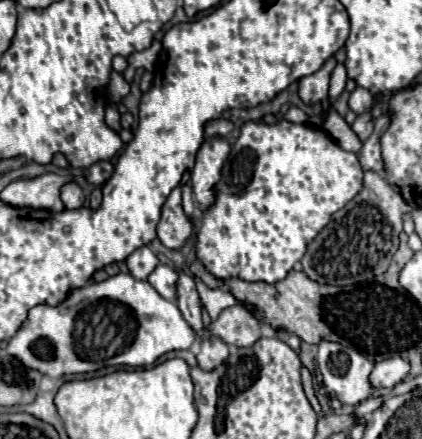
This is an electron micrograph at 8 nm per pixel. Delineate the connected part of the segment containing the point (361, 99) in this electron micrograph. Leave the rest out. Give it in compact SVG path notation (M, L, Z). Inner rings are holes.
M356 88L352 94L350 94L350 108L356 112L356 114L362 114L364 110L370 110L372 106L372 96L368 94L366 88Z

